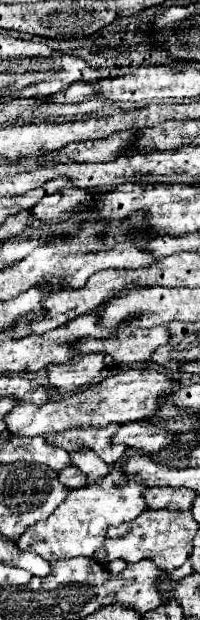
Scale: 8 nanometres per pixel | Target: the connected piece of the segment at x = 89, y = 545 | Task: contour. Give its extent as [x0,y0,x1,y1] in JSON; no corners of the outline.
[16,440,184,562]

